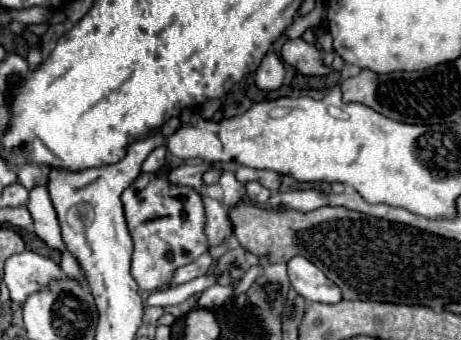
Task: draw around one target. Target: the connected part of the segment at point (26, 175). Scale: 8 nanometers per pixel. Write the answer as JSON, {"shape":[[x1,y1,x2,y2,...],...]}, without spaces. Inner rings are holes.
{"shape":[[26,163,26,167,22,167,22,171,16,171,18,173,18,179,20,179,20,183,30,191,30,189,34,189,34,187,38,187,38,185,48,185,48,171,44,173,40,167,34,167,34,165,28,165]]}

